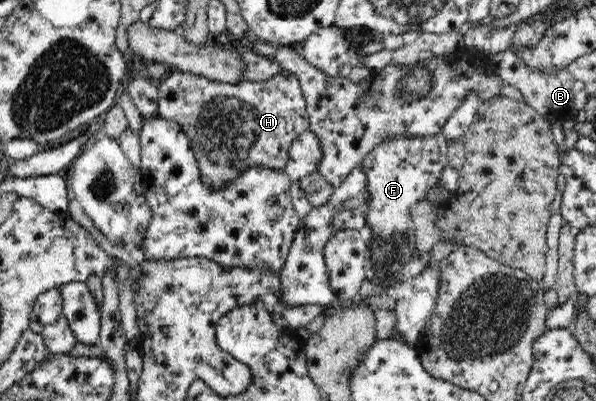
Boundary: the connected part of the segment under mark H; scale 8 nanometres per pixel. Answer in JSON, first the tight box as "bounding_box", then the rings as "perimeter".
{"bounding_box":[157,70,309,186],"perimeter":[[[176,70],[157,81],[159,115],[176,123],[191,140],[196,160],[201,165],[204,182],[209,186],[223,186],[237,178],[244,168],[261,165],[271,169],[283,169],[288,160],[290,145],[301,133],[309,131],[306,100],[298,76],[282,71],[263,81],[243,80],[237,84],[217,82],[201,75]]]}

